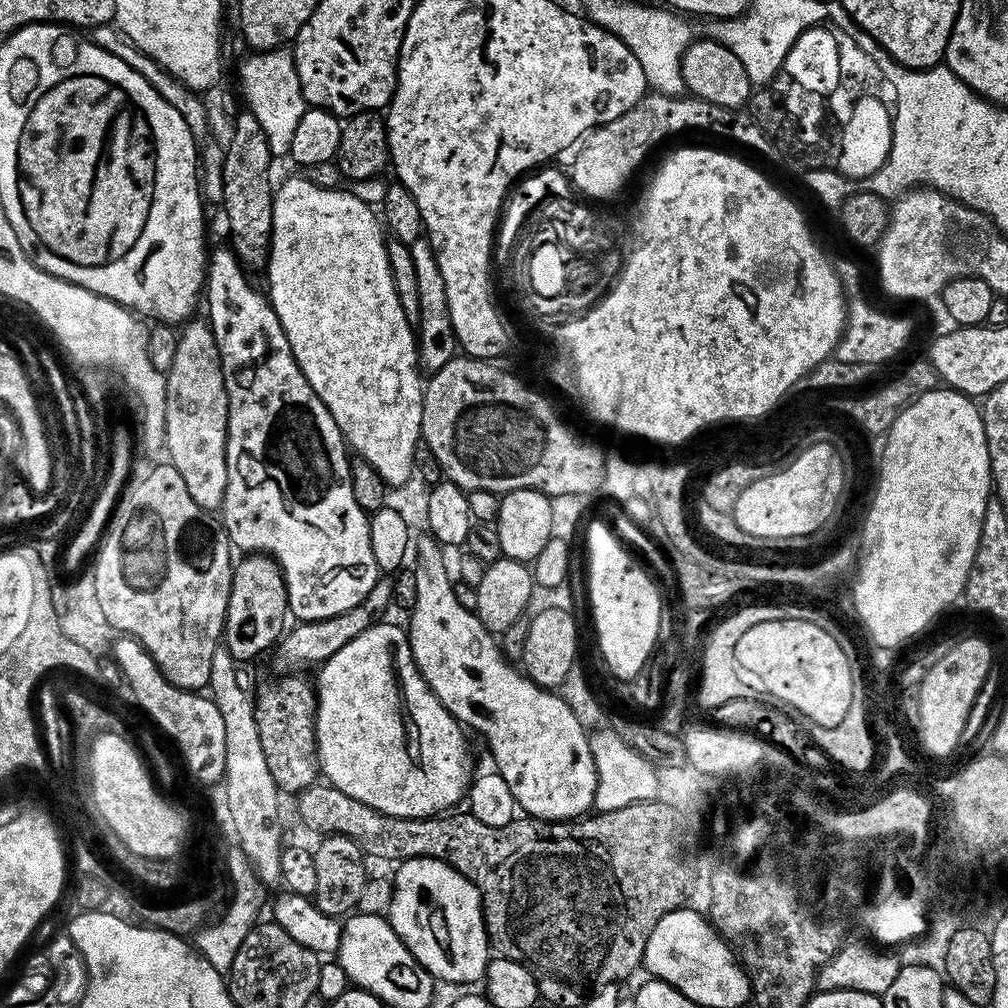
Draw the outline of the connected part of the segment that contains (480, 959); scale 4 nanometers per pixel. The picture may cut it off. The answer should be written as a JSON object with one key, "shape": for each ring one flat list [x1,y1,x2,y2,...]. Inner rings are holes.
{"shape":[[405,860,399,865,394,879,394,891,390,907,390,923,394,931,400,936,400,941,410,950,410,954,415,958,421,968,425,968,437,981,445,980,448,984,476,984,485,979,488,975,488,965,490,963,490,945,488,942,488,927,484,925,484,905,480,902,480,892,475,888,461,872,456,872,449,864,444,864,440,860]]}

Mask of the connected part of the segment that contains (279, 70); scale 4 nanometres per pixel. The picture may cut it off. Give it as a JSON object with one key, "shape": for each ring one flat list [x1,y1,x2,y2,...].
{"shape":[[288,50,255,53,245,62,240,78,247,107,264,128,273,157,287,157,292,151,295,131,308,109,301,93,295,55]]}

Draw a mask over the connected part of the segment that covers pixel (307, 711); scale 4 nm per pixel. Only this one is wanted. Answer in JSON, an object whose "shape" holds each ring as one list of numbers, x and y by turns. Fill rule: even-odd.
{"shape":[[280,678,277,684,268,684,255,697,256,718,258,732,261,735,262,750,265,751,266,763,270,768,279,791,299,794,313,787,321,775,320,757,316,746,316,706,318,692,308,680,296,680,300,678]]}

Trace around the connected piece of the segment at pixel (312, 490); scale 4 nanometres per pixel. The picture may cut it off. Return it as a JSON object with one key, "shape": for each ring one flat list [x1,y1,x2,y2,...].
{"shape":[[231,249,211,253,206,273,208,320,221,352,229,394,229,485,222,507,224,531,241,553,270,556,280,565,288,587,288,611,297,621,309,624,338,618,362,606,381,583,382,573,370,538,372,522,354,498,350,449,338,422,302,374,271,301,263,291,256,292,247,274]]}

